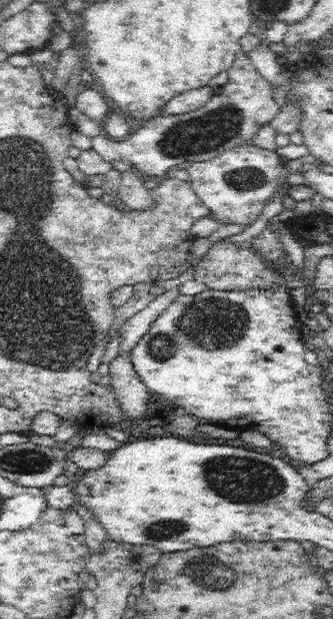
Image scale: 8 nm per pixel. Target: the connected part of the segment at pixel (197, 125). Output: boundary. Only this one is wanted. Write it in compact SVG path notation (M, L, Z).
M242 51L227 73L228 80L222 91L212 95L200 109L176 116L150 118L144 121L141 129L121 140L112 140L104 134L91 137L91 147L105 161L124 161L144 175L159 179L176 165L208 161L233 147L250 144L260 128L272 122L281 107L272 97L271 83Z

